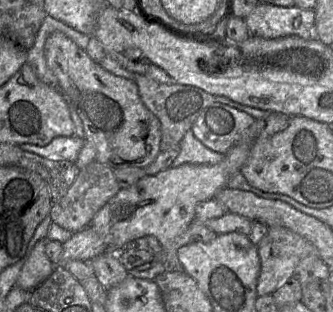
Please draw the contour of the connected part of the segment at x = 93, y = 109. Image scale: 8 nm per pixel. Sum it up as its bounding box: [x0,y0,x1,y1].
[44,32,160,169]

